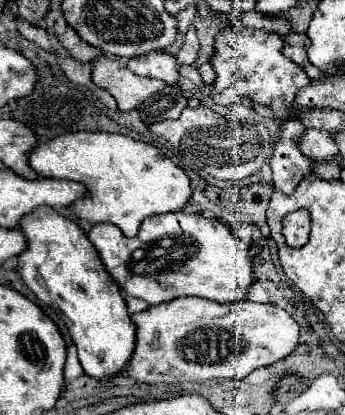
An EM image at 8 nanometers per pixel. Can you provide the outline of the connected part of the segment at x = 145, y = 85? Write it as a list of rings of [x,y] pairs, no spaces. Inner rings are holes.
[[[100,55],[92,63],[92,83],[100,89],[106,89],[116,99],[120,111],[138,107],[142,101],[166,86],[162,80],[132,73],[120,63],[118,57]]]

